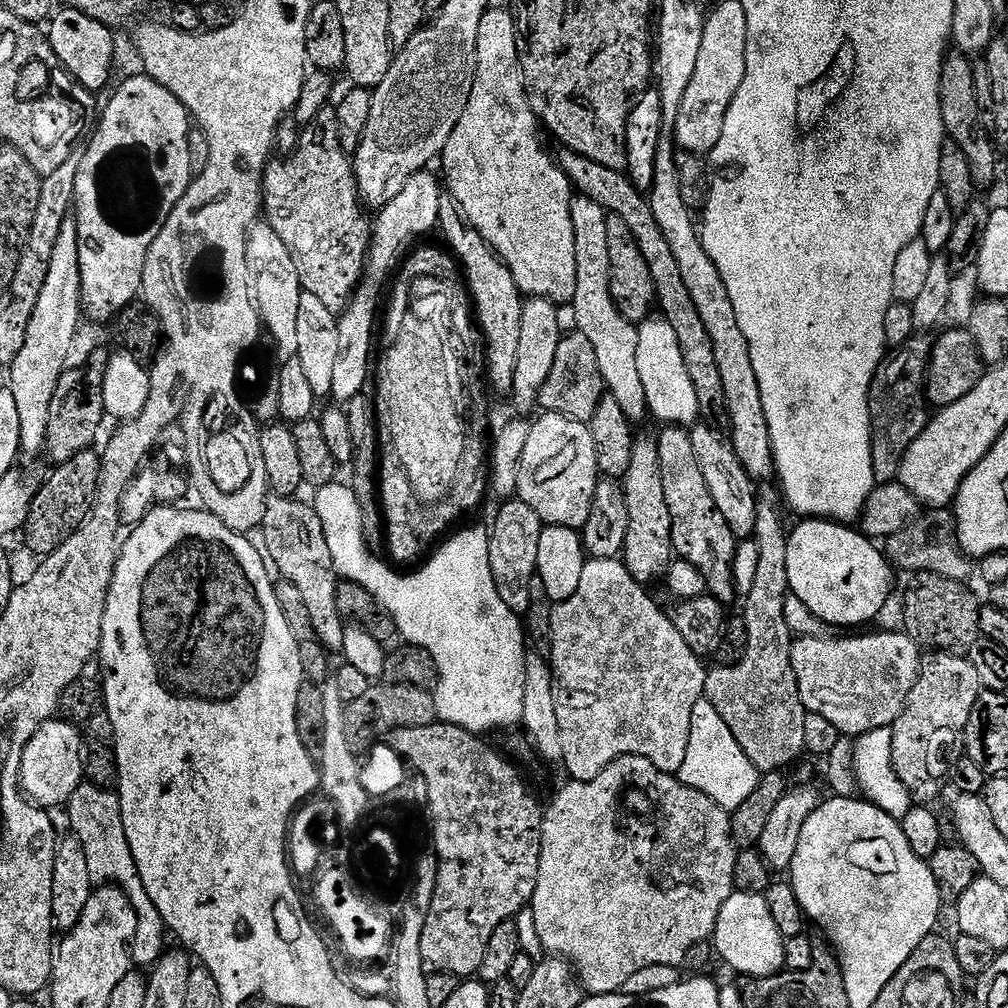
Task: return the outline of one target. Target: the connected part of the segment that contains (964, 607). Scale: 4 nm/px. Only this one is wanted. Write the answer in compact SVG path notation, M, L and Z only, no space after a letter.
M921 572L913 580L916 581L914 581L913 584L909 586L908 593L906 593L904 596L904 624L902 624L903 631L907 632L910 639L916 641L916 643L920 645L921 649L935 650L941 654L949 654L948 652L952 652L951 654L967 653L969 646L973 644L975 640L981 639L982 636L979 626L979 616L982 607L981 601L976 601L976 596L971 592L970 589L968 589L970 587L967 583L951 581L950 578L940 577L936 573Z

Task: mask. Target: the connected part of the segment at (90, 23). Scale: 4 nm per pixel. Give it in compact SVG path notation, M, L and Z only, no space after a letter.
M61 7L51 17L46 33L59 67L71 79L93 94L103 93L108 88L106 86L112 80L112 63L116 60L116 40L112 37L115 36L113 29L78 10Z

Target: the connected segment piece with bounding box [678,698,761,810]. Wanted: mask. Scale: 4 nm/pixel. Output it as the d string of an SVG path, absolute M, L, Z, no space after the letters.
M702 698L690 714L690 746L686 746L686 762L682 762L678 778L686 786L706 794L725 810L742 806L758 786L761 773L751 764L728 726L708 700Z

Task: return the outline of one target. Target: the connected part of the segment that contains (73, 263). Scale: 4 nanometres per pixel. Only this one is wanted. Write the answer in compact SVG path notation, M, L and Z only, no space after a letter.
M69 218L62 222L62 230L58 234L54 254L50 258L50 270L46 274L42 294L38 294L38 306L34 306L34 314L30 318L30 330L26 330L26 346L22 346L18 358L14 358L12 363L10 387L14 394L14 403L18 405L18 414L22 417L21 453L43 453L45 451L44 439L46 438L46 426L50 422L50 402L54 402L54 390L58 386L58 378L64 373L65 367L69 363L68 355L72 352L72 343L76 340L76 327L79 326L80 320L82 321L82 309L80 306L78 230L75 219Z

